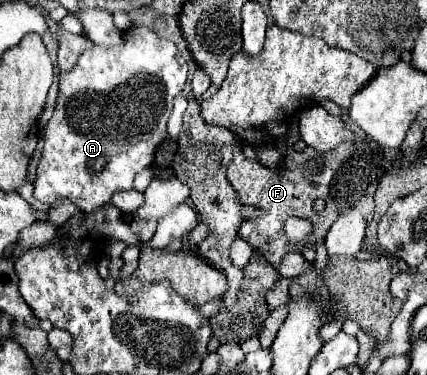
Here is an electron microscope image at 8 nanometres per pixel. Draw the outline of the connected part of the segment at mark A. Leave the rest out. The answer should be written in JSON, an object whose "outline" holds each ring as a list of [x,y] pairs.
{"outline":[[[132,28],[132,30],[128,30],[122,36],[122,42],[118,46],[112,46],[112,48],[92,46],[92,48],[84,50],[80,54],[76,66],[70,72],[62,72],[60,74],[60,92],[58,92],[56,108],[54,108],[54,114],[48,120],[46,128],[44,128],[44,148],[42,148],[42,156],[40,156],[40,162],[38,162],[38,174],[36,174],[36,180],[34,180],[34,198],[40,200],[40,202],[44,202],[44,204],[48,204],[48,206],[52,206],[58,200],[72,200],[82,212],[88,214],[88,212],[94,212],[96,208],[108,204],[112,200],[114,192],[118,192],[118,190],[130,190],[132,182],[134,182],[134,176],[153,164],[158,144],[168,136],[166,122],[168,122],[168,116],[172,112],[172,100],[184,88],[186,78],[188,78],[188,64],[182,58],[182,54],[178,52],[176,44],[170,42],[170,40],[160,38],[150,28]]]}

